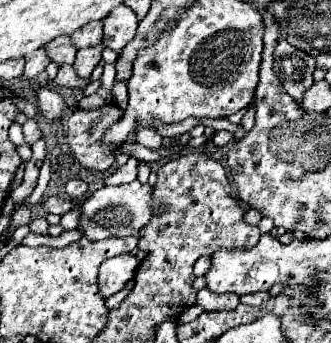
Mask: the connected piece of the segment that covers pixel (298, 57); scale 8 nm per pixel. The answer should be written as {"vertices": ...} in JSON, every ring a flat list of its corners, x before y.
{"vertices":[[278,41,278,47,274,47,274,73,278,75,284,91,300,99,302,93,314,83,312,81,314,71,314,57,298,51,286,41]]}

